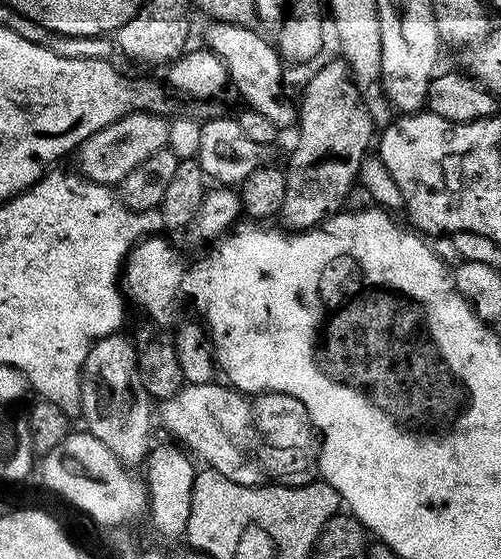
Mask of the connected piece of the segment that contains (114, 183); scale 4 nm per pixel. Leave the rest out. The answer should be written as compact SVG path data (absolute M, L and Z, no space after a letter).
M130 113L113 123L109 127L101 127L89 139L79 144L78 172L93 183L101 183L112 187L122 186L124 179L153 156L157 151L168 148L170 139L170 124L162 113Z

